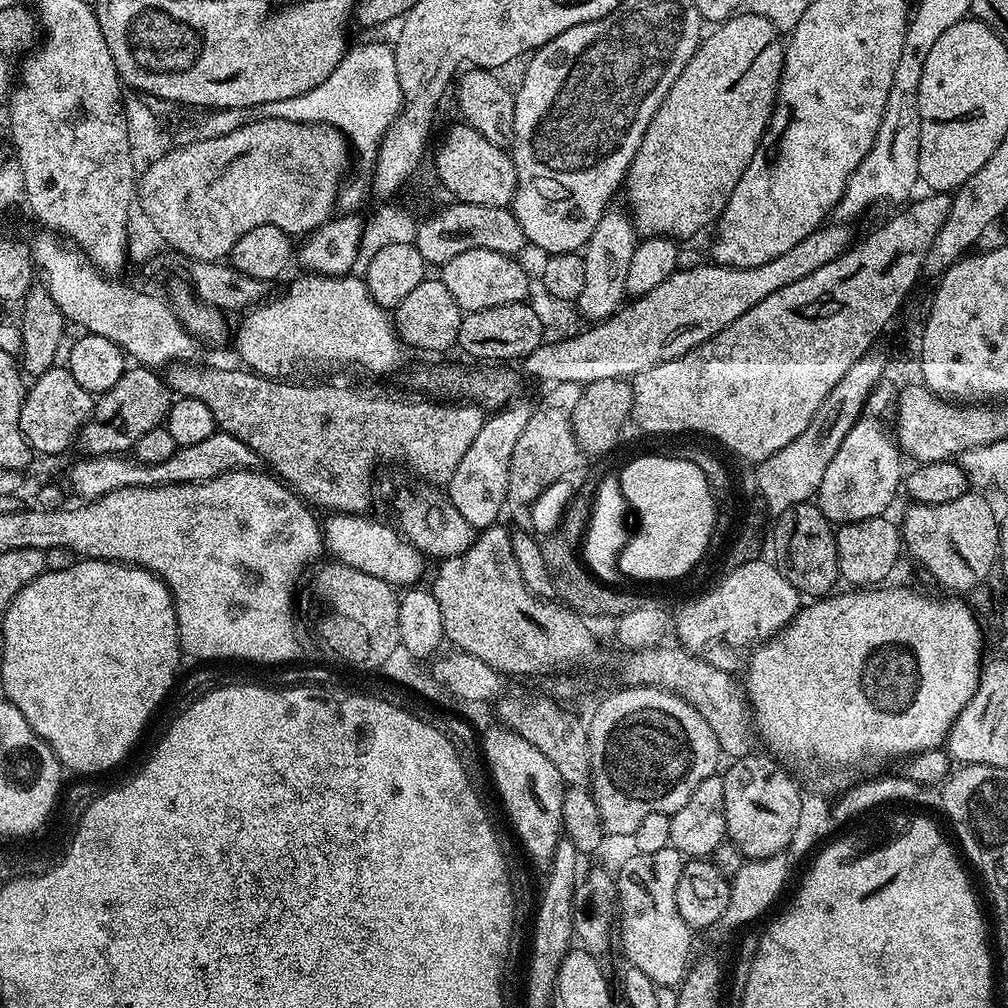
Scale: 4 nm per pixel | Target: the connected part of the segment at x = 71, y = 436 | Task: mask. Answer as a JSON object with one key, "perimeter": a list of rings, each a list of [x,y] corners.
{"perimeter":[[[53,366],[41,376],[35,377],[24,393],[20,411],[20,429],[28,440],[28,447],[33,453],[45,452],[48,456],[66,451],[71,444],[77,443],[80,429],[91,418],[93,407],[93,393],[82,390],[67,367]]]}

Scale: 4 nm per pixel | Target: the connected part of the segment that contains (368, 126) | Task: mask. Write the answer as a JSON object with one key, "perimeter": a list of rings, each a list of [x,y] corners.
{"perimeter":[[[360,44],[357,48],[356,45],[349,47],[326,82],[314,86],[314,90],[306,94],[265,104],[262,112],[267,118],[282,118],[303,124],[328,124],[339,130],[355,155],[357,152],[362,159],[372,162],[402,111],[405,103],[403,94],[396,73],[395,51],[389,45],[387,48],[384,44]]]}

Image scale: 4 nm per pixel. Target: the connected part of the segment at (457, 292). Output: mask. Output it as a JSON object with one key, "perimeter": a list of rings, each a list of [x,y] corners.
{"perimeter":[[[466,250],[466,254],[458,254],[442,265],[442,279],[446,290],[454,294],[454,302],[458,302],[464,312],[514,304],[523,301],[528,292],[528,276],[518,261],[519,259],[503,256],[494,250]]]}

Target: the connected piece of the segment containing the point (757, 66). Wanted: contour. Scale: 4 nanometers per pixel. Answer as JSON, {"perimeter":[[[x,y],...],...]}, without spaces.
{"perimeter":[[[747,10],[733,15],[719,26],[713,28],[716,29],[709,36],[707,33],[701,39],[695,54],[686,62],[682,74],[678,74],[678,78],[674,78],[674,86],[670,86],[662,106],[658,106],[658,110],[650,122],[650,126],[646,126],[646,134],[634,154],[632,164],[628,167],[626,192],[628,188],[628,204],[632,207],[630,215],[632,225],[634,225],[641,237],[667,236],[669,238],[681,238],[680,236],[692,236],[695,232],[700,232],[707,226],[708,219],[710,219],[710,224],[713,218],[719,217],[721,210],[726,206],[726,202],[734,190],[734,186],[738,186],[738,178],[742,178],[746,166],[750,166],[750,158],[754,158],[756,147],[760,144],[762,137],[764,137],[764,132],[768,129],[768,122],[772,118],[772,109],[776,106],[776,89],[780,82],[780,71],[784,69],[784,49],[786,44],[782,39],[781,33],[776,31],[776,28],[769,20],[756,16]]]}

